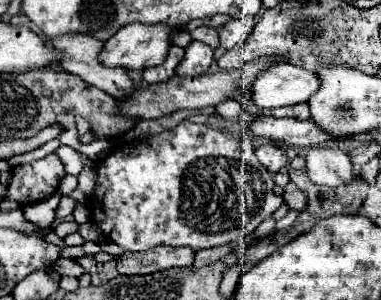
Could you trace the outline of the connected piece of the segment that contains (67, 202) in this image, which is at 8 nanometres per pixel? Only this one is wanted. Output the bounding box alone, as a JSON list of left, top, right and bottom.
[56,196,76,220]

